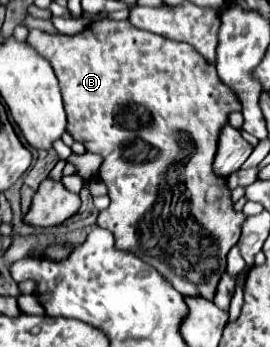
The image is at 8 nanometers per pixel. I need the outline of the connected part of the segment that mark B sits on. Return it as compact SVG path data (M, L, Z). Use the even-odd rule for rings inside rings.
M113 19L95 21L85 31L81 31L79 35L49 35L49 33L31 29L27 43L33 45L53 65L53 69L57 73L61 93L63 93L63 107L67 113L67 129L71 131L71 135L77 141L85 143L87 151L99 153L103 157L103 165L99 169L99 179L107 185L107 195L111 199L111 205L99 213L97 225L103 229L109 229L115 235L115 247L117 249L131 251L139 259L143 259L151 267L155 267L183 297L197 297L199 295L205 299L213 299L217 283L227 269L227 253L239 241L241 227L247 219L247 215L243 211L233 209L227 179L215 175L211 169L211 161L213 161L215 151L217 151L217 135L219 135L221 127L227 125L227 115L233 109L241 111L241 105L239 105L235 93L219 81L215 67L209 65L191 45L163 39L161 35L155 35L149 31L141 31L141 29L133 27L129 21L113 21Z

